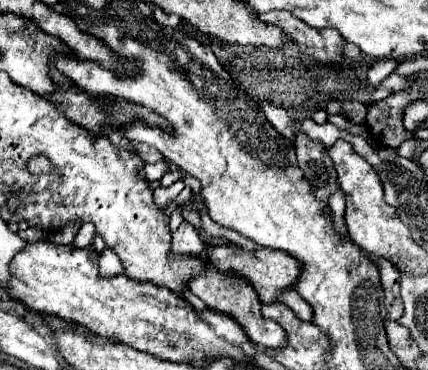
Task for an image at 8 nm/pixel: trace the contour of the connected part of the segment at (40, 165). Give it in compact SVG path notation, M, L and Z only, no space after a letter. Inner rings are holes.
M38 155L38 157L34 157L28 163L28 171L34 173L34 175L38 175L38 173L50 173L50 169L52 169L52 165L50 165L50 161L44 155Z

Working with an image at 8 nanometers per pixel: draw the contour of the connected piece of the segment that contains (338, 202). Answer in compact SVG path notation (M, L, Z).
M336 189L332 199L328 199L328 205L332 209L332 221L334 221L336 231L346 233L346 223L344 223L344 191Z

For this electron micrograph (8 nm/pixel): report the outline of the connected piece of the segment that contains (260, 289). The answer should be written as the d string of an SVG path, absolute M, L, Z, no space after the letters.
M208 245L206 255L210 263L224 273L232 273L238 277L244 277L258 293L262 303L272 303L278 299L278 295L286 289L290 289L296 283L296 277L300 277L300 263L284 253L284 251L274 251L274 249L254 249L254 251L244 251L238 245Z

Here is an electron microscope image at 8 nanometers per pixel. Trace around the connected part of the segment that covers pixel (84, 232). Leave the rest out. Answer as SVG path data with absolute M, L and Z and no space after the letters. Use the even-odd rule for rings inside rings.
M84 223L84 225L80 227L80 231L78 231L78 235L76 235L76 239L74 239L72 245L74 245L74 247L86 247L88 243L92 243L94 235L96 235L94 225L92 225L92 223Z

